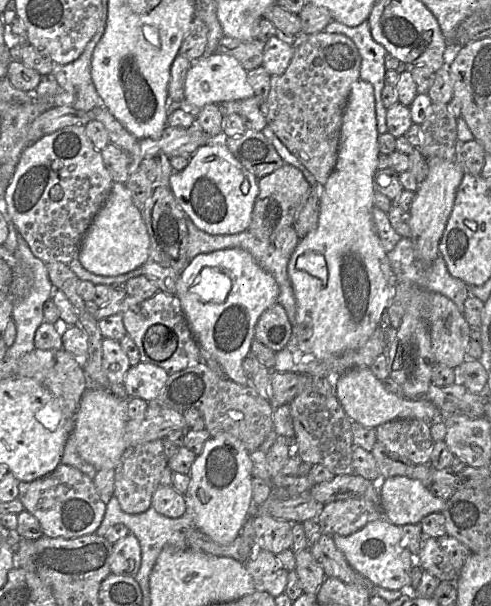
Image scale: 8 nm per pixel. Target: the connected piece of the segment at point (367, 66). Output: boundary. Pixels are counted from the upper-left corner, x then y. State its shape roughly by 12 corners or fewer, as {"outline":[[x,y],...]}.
{"outline":[[366,20],[356,27],[337,23],[329,35],[350,38],[361,56],[360,79],[372,84],[377,129],[388,132],[382,101],[387,50]]}

